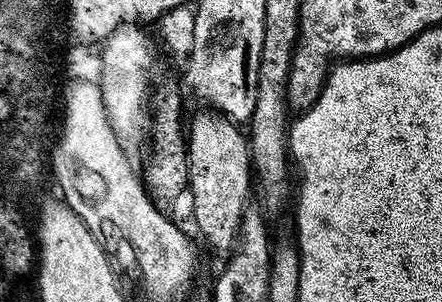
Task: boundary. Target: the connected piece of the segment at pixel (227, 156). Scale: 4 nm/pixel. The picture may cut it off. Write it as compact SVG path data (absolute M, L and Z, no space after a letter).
M205 109L187 127L186 161L188 190L191 195L193 217L206 241L222 255L232 252L241 230L242 215L253 189L252 161L248 138L224 114Z

